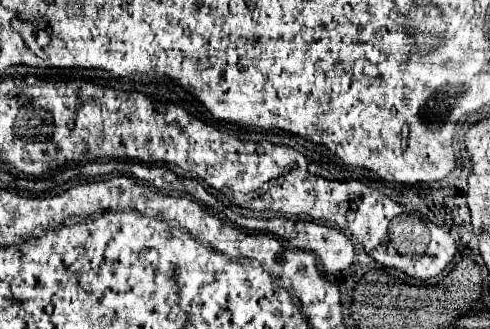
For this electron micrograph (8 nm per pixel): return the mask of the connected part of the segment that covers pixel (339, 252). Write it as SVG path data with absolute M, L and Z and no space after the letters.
M274 219L272 233L276 233L278 237L282 237L284 241L288 241L298 249L316 253L326 273L344 271L354 261L354 245L338 229L316 225L310 221Z

